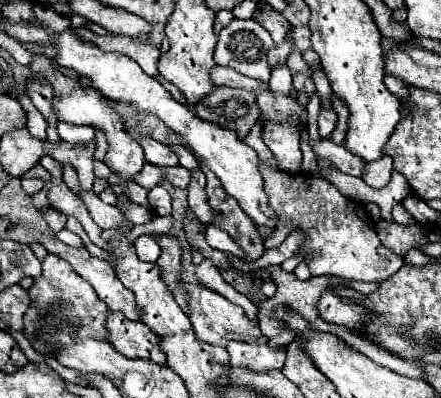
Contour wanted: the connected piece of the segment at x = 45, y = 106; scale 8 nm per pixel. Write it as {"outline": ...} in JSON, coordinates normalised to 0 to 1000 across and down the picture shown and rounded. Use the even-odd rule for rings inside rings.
{"outline":[[[70,198],[61,209],[61,239],[70,244],[75,264],[98,284],[98,294],[107,299],[111,319],[107,319],[107,354],[111,359],[134,359],[134,339],[129,339],[129,299],[120,289],[116,274],[116,214],[102,204],[79,204]]]}

